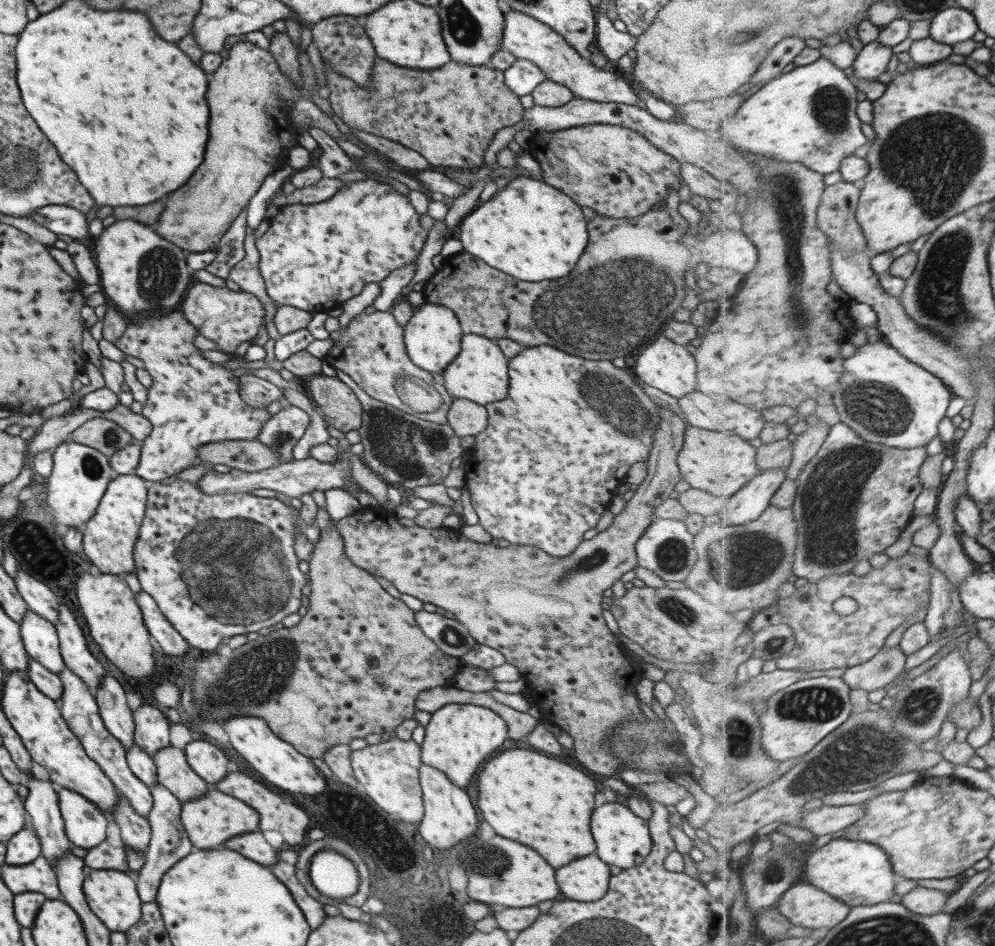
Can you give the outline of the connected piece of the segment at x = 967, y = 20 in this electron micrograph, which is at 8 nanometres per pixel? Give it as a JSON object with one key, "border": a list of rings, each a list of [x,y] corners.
{"border":[[[949,8],[931,22],[931,36],[943,44],[960,44],[979,32],[975,16],[963,8]]]}

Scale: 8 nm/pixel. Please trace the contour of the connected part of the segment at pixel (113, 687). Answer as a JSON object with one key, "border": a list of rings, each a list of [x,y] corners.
{"border":[[[109,674],[102,676],[94,694],[103,726],[123,746],[124,752],[133,744],[134,722],[120,683]]]}

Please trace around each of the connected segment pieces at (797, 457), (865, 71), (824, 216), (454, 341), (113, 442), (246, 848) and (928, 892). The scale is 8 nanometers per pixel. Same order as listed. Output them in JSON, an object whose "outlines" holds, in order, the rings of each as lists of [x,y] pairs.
{"outlines":[[[[810,425],[794,441],[792,463],[786,473],[789,479],[798,480],[799,475],[812,458],[821,450],[830,433],[830,426]]],[[[874,41],[864,45],[853,66],[853,74],[857,79],[877,80],[887,68],[893,58],[893,48],[881,42]]],[[[865,179],[851,183],[839,182],[829,186],[823,193],[823,202],[819,205],[819,228],[827,233],[831,243],[843,249],[869,249],[867,236],[858,221],[858,204],[862,195]]],[[[423,303],[413,309],[409,320],[402,326],[403,342],[407,358],[416,367],[430,372],[433,377],[441,376],[442,370],[460,351],[460,324],[449,308],[433,303]]],[[[90,418],[70,434],[69,440],[98,450],[106,457],[133,441],[132,436],[112,420]]],[[[259,832],[231,837],[224,842],[224,848],[238,852],[241,856],[263,866],[269,866],[278,859],[277,850],[265,842]]],[[[916,886],[901,896],[901,902],[911,912],[929,916],[943,913],[943,906],[947,904],[947,898],[949,894],[945,891]]]]}

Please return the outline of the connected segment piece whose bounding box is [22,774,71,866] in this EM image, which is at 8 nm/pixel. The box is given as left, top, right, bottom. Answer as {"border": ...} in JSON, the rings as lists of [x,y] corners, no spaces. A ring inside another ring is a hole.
{"border":[[[26,774],[25,785],[29,793],[22,803],[24,811],[39,839],[41,856],[53,866],[63,853],[69,851],[71,844],[64,833],[58,798],[51,788],[53,784],[48,780]]]}

